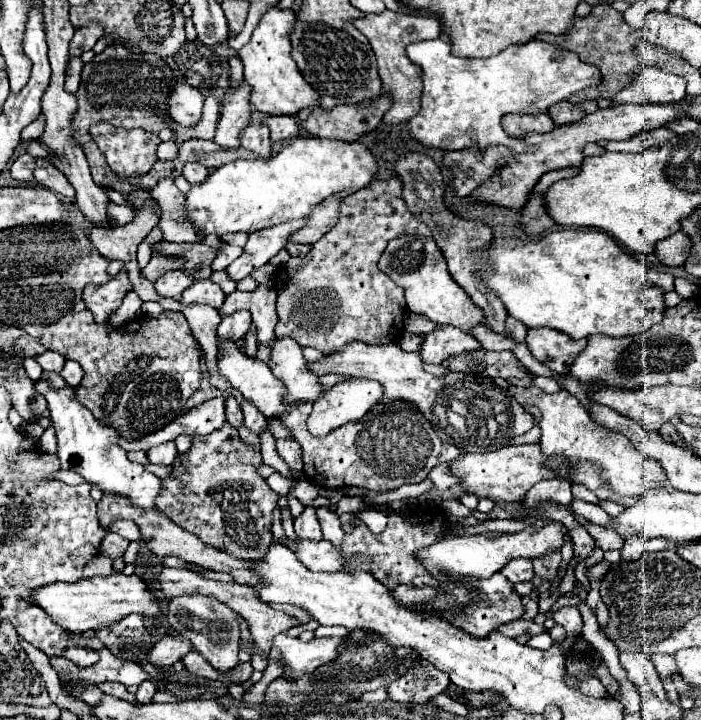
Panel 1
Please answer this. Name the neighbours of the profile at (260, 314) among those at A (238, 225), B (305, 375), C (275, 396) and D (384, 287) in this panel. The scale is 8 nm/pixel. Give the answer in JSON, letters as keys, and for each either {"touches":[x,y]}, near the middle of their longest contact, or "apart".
{"A":"apart","B":{"touches":[269,349]},"C":{"touches":[261,360]},"D":{"touches":[275,308]}}

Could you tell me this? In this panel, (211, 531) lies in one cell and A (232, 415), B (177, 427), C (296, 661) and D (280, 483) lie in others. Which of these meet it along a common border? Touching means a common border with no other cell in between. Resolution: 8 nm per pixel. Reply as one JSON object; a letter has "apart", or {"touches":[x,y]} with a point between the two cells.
{"A":{"touches":[230,424]},"B":{"touches":[209,433]},"C":"apart","D":{"touches":[272,489]}}

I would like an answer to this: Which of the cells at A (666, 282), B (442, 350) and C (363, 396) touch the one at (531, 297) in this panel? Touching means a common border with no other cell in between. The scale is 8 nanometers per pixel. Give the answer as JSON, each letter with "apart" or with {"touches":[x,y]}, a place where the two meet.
{"A":{"touches":[653,283]},"B":"apart","C":"apart"}

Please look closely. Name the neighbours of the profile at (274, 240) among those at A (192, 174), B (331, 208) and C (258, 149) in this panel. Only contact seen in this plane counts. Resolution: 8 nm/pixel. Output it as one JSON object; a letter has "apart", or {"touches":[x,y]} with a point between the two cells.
{"A":"apart","B":{"touches":[297,229]},"C":"apart"}

